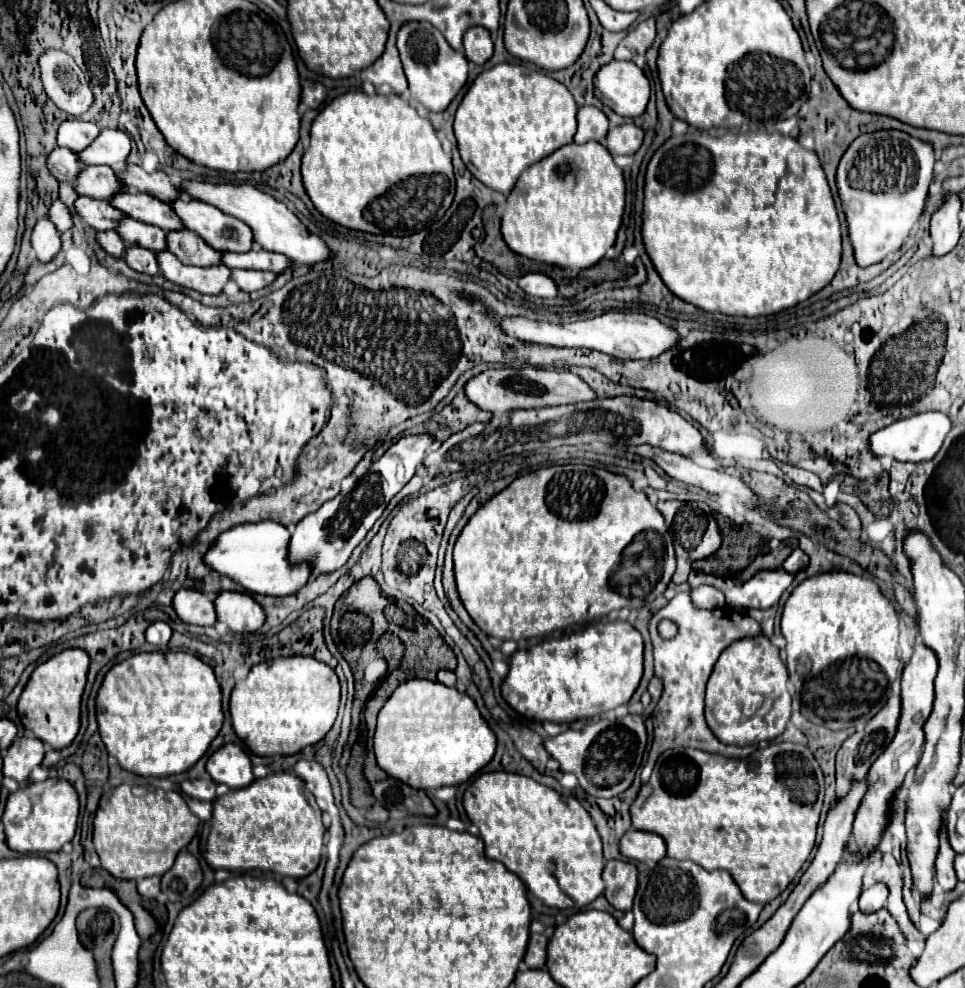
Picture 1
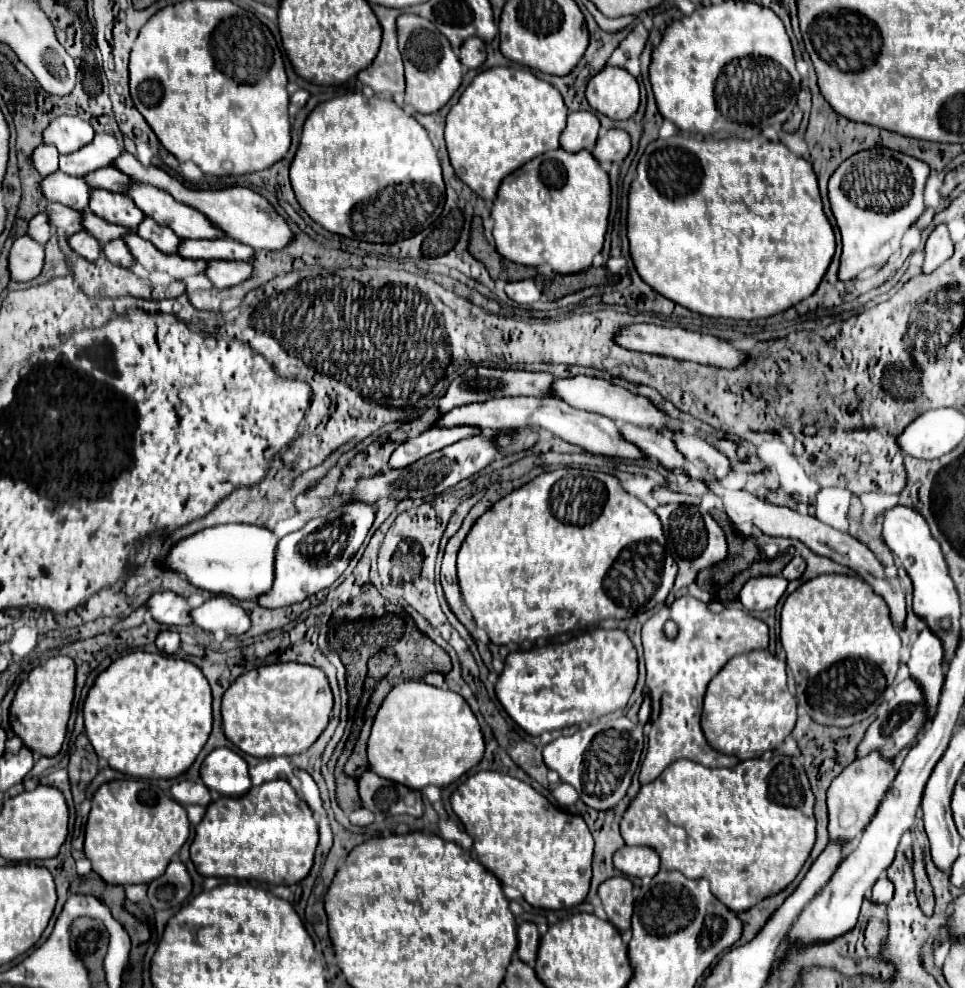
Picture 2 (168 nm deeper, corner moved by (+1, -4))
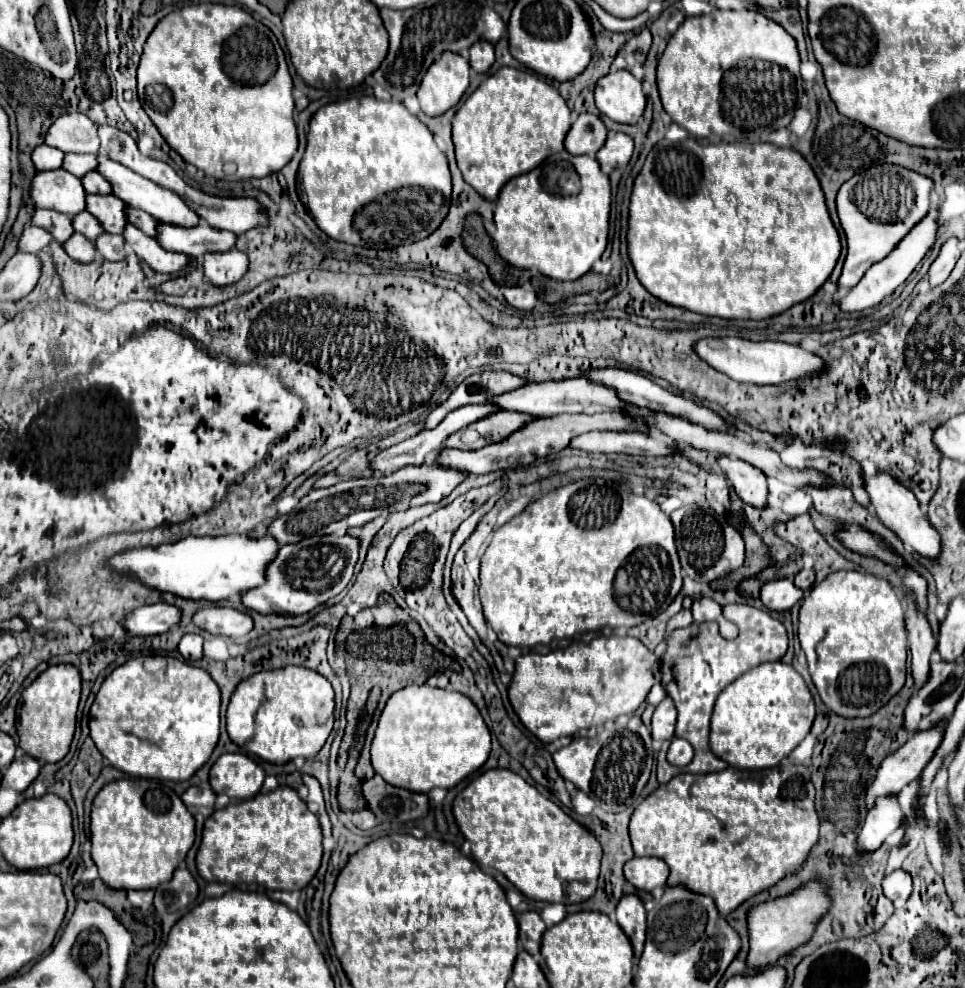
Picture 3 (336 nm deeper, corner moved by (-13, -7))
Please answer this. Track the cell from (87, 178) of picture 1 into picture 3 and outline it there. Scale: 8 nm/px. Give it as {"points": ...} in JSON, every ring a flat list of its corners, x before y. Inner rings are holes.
{"points":[[66,170,36,172,30,186,30,200,36,208,48,208,64,214,78,214,84,210,82,182]]}

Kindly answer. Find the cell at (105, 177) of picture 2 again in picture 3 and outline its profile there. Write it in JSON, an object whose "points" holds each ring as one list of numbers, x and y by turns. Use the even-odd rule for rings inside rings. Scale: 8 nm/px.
{"points":[[92,170,92,174,84,174,80,180,84,182,84,190,88,194,110,194,110,184,96,170]]}

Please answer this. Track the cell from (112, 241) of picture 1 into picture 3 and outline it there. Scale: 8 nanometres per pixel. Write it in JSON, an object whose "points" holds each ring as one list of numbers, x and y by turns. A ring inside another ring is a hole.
{"points":[[72,234,72,238,68,238,68,242,62,244,66,254,78,262,92,262,94,256,96,256,96,250,94,250,94,244,80,236,80,234]]}

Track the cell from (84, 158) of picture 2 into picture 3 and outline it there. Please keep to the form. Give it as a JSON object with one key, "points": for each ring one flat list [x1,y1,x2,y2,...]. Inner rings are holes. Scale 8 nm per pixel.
{"points":[[66,154,62,168,82,178,86,172,96,168,96,154]]}

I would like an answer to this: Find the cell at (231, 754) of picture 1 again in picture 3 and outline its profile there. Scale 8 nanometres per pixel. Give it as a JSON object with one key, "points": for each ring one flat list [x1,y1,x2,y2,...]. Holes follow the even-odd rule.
{"points":[[242,752,222,754,210,768,210,786,216,794,246,800,260,792,264,776,260,764,250,756]]}

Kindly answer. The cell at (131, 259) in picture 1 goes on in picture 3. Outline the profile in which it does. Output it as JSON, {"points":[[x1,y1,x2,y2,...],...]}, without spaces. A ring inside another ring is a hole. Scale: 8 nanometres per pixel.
{"points":[[100,234,100,238,96,238,94,242,96,252,106,258,106,260,120,260,124,258,124,238,122,236,114,236,114,234]]}

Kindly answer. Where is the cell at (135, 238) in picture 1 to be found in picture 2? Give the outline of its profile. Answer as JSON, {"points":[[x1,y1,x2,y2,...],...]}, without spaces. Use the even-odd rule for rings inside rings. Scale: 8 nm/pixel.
{"points":[[84,213,82,225,100,243,108,243,108,239,122,239,126,233,132,231,128,227,118,227,114,223,106,223,104,219,98,219,98,215,92,215,92,213]]}

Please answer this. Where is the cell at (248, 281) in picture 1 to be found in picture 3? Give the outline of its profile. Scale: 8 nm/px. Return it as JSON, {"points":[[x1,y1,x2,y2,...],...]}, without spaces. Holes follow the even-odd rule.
{"points":[[232,248,224,254,204,254,204,276,214,286,226,286,238,282,248,270,248,258,244,252]]}

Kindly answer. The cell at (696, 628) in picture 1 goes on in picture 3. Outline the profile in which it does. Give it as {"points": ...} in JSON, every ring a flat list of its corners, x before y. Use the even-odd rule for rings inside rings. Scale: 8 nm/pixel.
{"points":[[726,604,722,608,722,614,726,620,732,620,740,628,740,634,736,640,724,640,718,632,718,622,704,622,704,624,692,622,688,628,672,632,672,680,668,680,664,688,672,696,676,710,678,710,674,736,684,738,692,744,694,760,684,768,672,766,666,760,670,742,664,742,658,754,658,782,660,784,666,784,672,776,680,772,706,774,706,772,718,772,726,768,726,764,720,758,716,758,708,746,710,716,712,716,712,708,714,708,718,694,744,672,764,662,776,662,786,654,786,648,788,648,786,628,780,620,772,618,768,612,754,608,754,606,746,606,746,604]]}

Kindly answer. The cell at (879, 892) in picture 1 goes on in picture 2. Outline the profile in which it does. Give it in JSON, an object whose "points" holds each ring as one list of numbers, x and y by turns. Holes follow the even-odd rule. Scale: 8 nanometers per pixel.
{"points":[[880,875,878,881,872,887,870,901,872,903,884,903,884,905,888,905,890,899,892,899,892,895,894,895,894,885,890,883,890,879,886,875]]}

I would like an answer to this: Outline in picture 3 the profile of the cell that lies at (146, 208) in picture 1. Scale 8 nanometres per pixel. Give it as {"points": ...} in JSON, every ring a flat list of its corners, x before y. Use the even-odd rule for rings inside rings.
{"points":[[88,194,86,196,86,210,96,220,100,220,100,226,110,234,122,234,122,228,126,224,124,208,126,204,114,194,108,194,108,196]]}

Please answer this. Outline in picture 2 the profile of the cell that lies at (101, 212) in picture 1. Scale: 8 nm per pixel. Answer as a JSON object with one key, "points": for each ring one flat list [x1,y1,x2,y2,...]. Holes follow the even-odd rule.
{"points":[[60,203,50,205,48,211,50,211,50,223,56,229,64,229,68,235,82,231,82,211,74,211]]}

